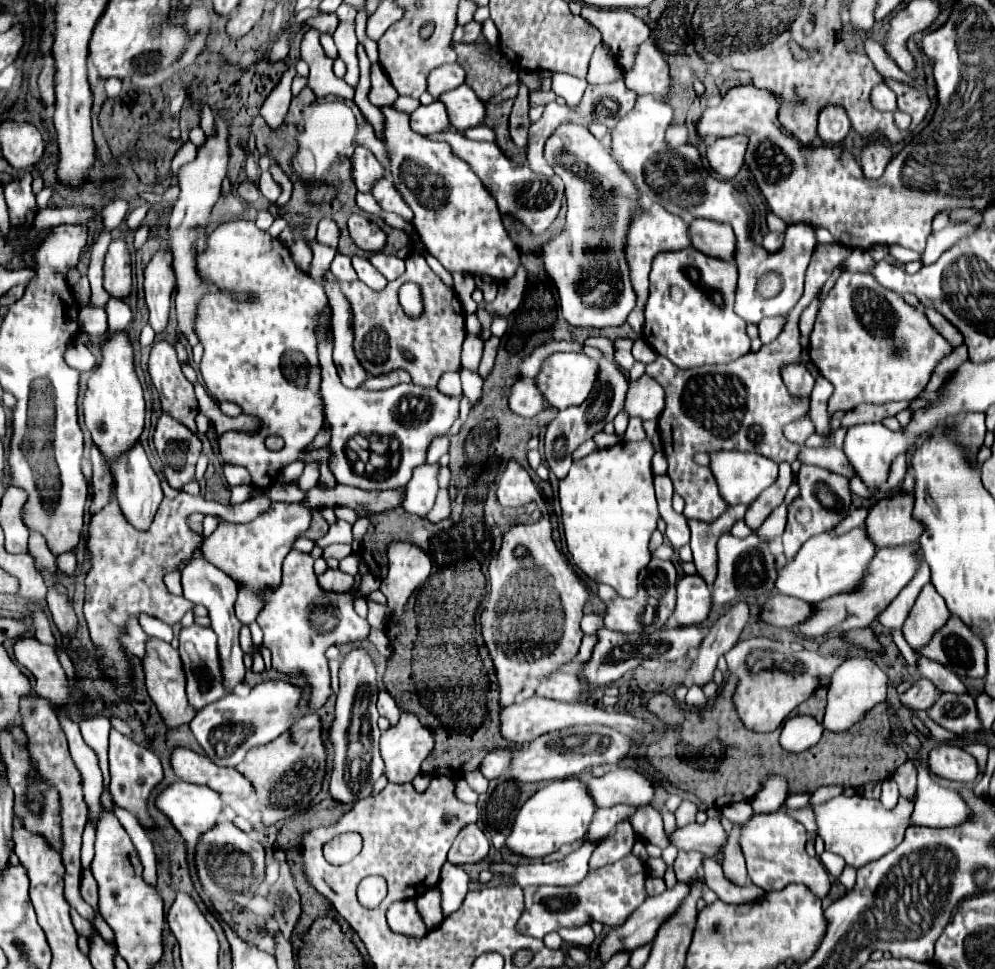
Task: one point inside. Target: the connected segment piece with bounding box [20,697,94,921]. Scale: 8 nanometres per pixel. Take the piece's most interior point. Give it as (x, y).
(49, 755)

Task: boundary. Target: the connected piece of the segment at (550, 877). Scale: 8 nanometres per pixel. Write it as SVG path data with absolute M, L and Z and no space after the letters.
M584 841L578 849L574 849L570 855L566 855L562 861L554 863L528 863L522 867L514 867L508 863L494 863L492 871L494 873L504 873L512 875L512 881L518 883L520 887L528 885L576 885L588 875L588 861L590 855L598 847L598 841L590 843Z

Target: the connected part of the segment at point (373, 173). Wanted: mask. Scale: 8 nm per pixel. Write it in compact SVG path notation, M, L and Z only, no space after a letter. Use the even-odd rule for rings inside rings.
M356 147L352 155L352 179L360 193L372 193L372 183L384 177L384 169L378 159L366 147Z

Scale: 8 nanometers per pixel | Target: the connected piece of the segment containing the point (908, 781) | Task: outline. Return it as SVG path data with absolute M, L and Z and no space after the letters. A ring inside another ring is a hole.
M906 761L902 767L898 767L892 779L898 783L900 796L906 798L914 796L917 791L917 769L912 765L912 761Z

